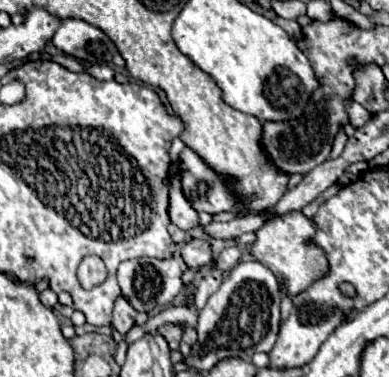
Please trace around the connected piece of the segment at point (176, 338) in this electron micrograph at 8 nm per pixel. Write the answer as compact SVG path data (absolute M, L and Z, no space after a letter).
M164 324L164 326L158 328L158 334L162 334L168 340L170 350L178 350L182 334L184 334L184 328L180 324Z

